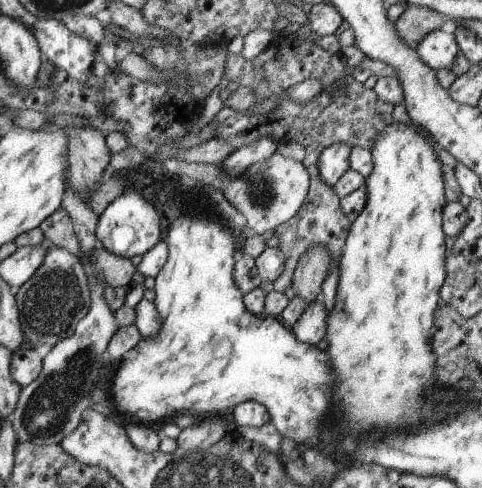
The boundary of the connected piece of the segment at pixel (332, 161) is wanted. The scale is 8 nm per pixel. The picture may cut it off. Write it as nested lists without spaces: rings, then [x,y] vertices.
[[[338,141],[320,152],[317,168],[320,178],[327,186],[332,187],[337,179],[349,169],[349,154],[351,154],[351,148]]]

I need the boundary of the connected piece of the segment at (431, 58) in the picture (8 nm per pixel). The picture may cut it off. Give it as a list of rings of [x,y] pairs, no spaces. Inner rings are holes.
[[[437,29],[423,36],[414,49],[419,55],[419,60],[436,71],[439,68],[446,70],[451,68],[457,56],[458,46],[453,34]]]

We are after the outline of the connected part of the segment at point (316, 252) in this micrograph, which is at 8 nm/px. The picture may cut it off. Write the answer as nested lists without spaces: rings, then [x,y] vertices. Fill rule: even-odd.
[[[325,246],[307,248],[298,258],[290,281],[294,294],[307,304],[318,299],[329,264],[330,258]]]

